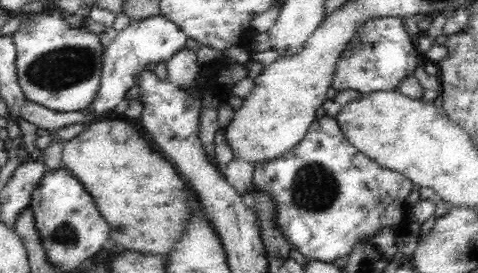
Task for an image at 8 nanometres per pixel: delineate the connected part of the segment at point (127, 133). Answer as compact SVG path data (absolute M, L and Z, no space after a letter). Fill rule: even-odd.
M122 118L85 124L83 131L76 138L64 144L62 164L92 195L100 215L110 224L112 228L110 240L116 240L116 242L110 242L111 244L120 242L126 248L130 248L130 251L161 254L165 257L166 253L174 248L174 242L178 240L178 236L182 236L182 224L186 224L186 218L190 216L190 199L188 199L186 183L178 175L176 167L162 156L163 154L152 150L152 146L140 136L136 128L122 122ZM120 224L126 226L128 230L116 232L114 228Z

